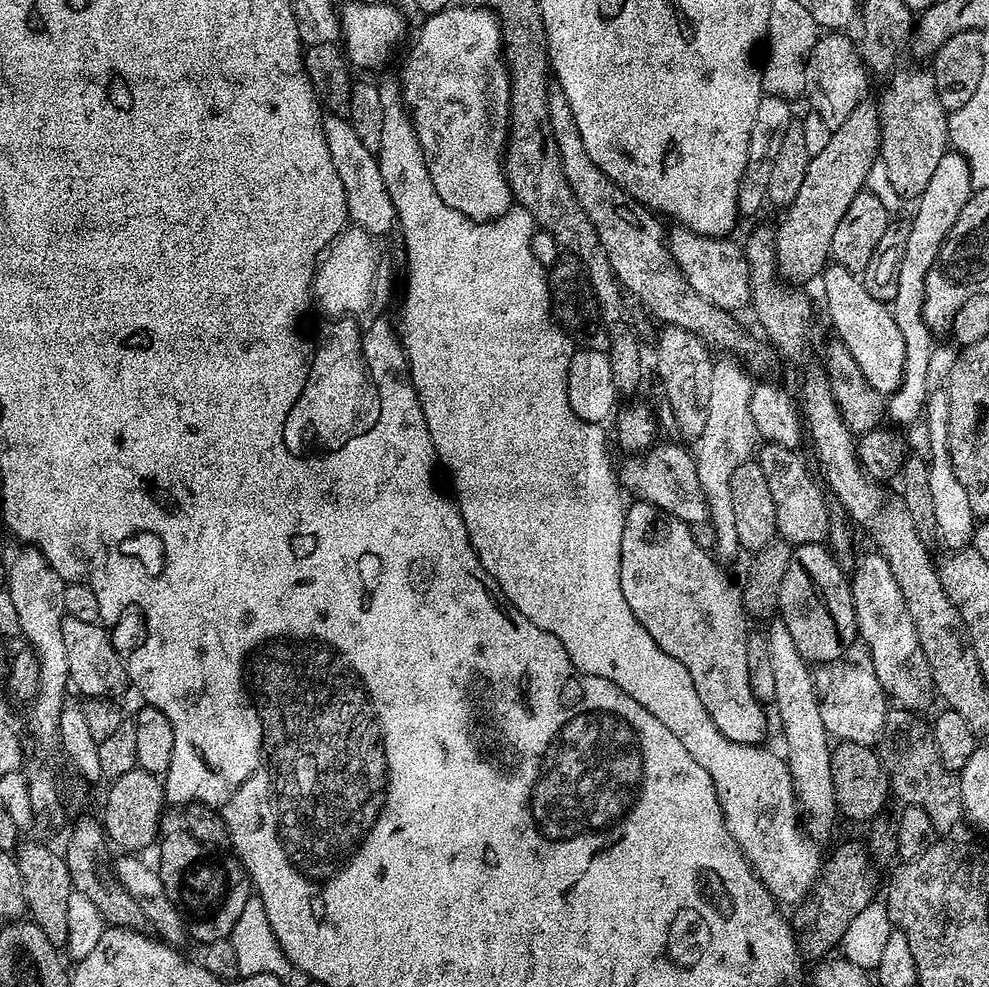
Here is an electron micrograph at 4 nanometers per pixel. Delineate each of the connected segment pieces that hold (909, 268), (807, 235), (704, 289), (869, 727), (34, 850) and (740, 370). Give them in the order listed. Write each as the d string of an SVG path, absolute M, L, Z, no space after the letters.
M948 151L938 162L937 169L934 170L933 177L930 178L929 185L926 186L921 196L917 199L916 212L914 218L909 221L910 235L906 240L906 251L902 256L902 264L899 266L898 293L890 302L892 316L898 325L898 330L902 333L902 340L905 343L905 361L903 362L903 380L899 384L898 390L891 393L886 400L886 416L889 421L894 420L898 424L916 423L923 415L924 406L927 404L930 385L928 376L930 374L930 364L932 362L932 352L934 350L935 335L926 326L924 320L924 300L925 300L925 280L930 267L934 264L934 259L938 256L942 242L947 238L950 230L958 220L962 208L973 194L972 179L970 178L969 163L966 162L959 152Z
M865 102L856 107L854 114L850 114L850 118L842 122L842 126L832 129L830 142L818 154L812 156L810 166L806 166L806 179L802 181L794 202L786 205L785 212L788 213L785 214L780 229L775 229L776 271L787 283L793 286L808 286L804 284L810 283L815 276L817 279L828 267L832 255L834 230L838 227L838 222L842 222L842 217L846 215L850 202L854 202L859 192L865 191L870 170L879 159L880 110L875 103Z
M673 227L667 233L668 249L672 252L674 262L682 270L686 282L706 298L706 302L714 302L722 310L735 313L736 308L747 309L752 299L750 290L750 266L746 262L743 247L735 244L732 238L722 236L703 236L689 228Z
M837 662L822 664L815 669L816 692L820 695L820 713L829 737L846 743L875 745L890 711L890 701L882 682L871 667Z
M25 839L15 849L16 865L22 874L22 894L24 907L31 923L37 924L50 938L50 942L58 950L64 948L66 942L67 912L70 903L70 894L74 891L70 870L66 866L63 855L36 840Z
M720 358L713 363L710 378L710 406L706 406L706 430L702 430L698 443L694 448L698 482L702 482L702 490L706 494L708 503L708 520L714 526L717 541L735 542L738 530L734 527L734 505L730 499L730 478L734 470L742 466L742 462L753 459L758 448L758 437L754 426L754 417L750 414L750 396L754 387L754 376L743 363L736 360Z

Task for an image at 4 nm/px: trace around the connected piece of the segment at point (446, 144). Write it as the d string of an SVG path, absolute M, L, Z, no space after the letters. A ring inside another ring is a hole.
M451 6L441 12L429 15L421 26L408 57L404 60L404 69L398 75L400 94L404 98L404 107L408 109L408 115L412 122L412 129L416 131L416 137L420 143L420 149L424 155L424 161L430 174L430 182L434 182L434 190L438 190L438 198L446 202L446 206L454 206L462 214L466 214L472 220L481 222L494 222L502 214L506 214L513 207L514 197L512 188L508 185L508 176L504 173L504 157L508 147L508 134L512 118L512 83L508 77L508 65L504 63L504 34L500 30L500 22L496 19L496 13L489 12L486 8L470 8L467 6Z

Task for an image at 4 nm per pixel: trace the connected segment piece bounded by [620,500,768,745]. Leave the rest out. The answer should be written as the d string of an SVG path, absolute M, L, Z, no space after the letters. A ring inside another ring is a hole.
M636 500L625 509L622 554L620 555L620 581L622 582L622 598L626 598L626 606L630 606L630 610L634 610L634 618L638 618L638 622L642 622L642 626L646 626L646 634L650 634L650 638L654 638L656 645L666 654L670 654L670 658L678 658L678 662L682 662L682 666L686 666L686 670L690 670L690 678L694 678L694 690L698 690L698 698L702 698L702 706L706 706L706 714L710 714L714 726L718 726L720 733L730 742L763 745L765 743L764 735L768 732L768 716L764 713L765 705L754 694L754 690L750 690L750 670L746 670L746 642L750 631L750 625L748 625L750 620L741 600L741 589L737 585L732 585L731 578L716 565L714 557L712 552L702 550L698 546L698 542L694 541L691 525L674 518L673 515L666 514L652 503Z

